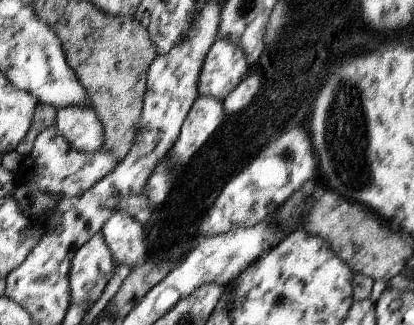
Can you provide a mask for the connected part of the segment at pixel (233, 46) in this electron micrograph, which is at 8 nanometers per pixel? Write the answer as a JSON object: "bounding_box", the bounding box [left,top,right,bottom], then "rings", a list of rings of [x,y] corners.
{"bounding_box":[199,40,251,102],"rings":[[[216,40],[206,54],[201,70],[199,95],[223,102],[251,72],[246,51],[232,40]]]}

